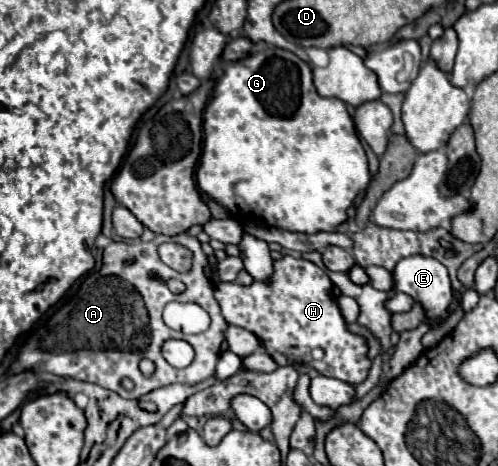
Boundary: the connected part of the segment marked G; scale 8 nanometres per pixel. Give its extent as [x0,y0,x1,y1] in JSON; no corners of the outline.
[197,46,369,234]

